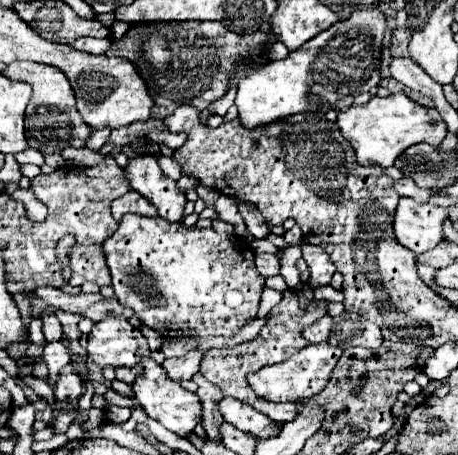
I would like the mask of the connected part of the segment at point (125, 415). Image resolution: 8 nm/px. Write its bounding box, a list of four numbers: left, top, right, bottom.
[103,405,131,425]

